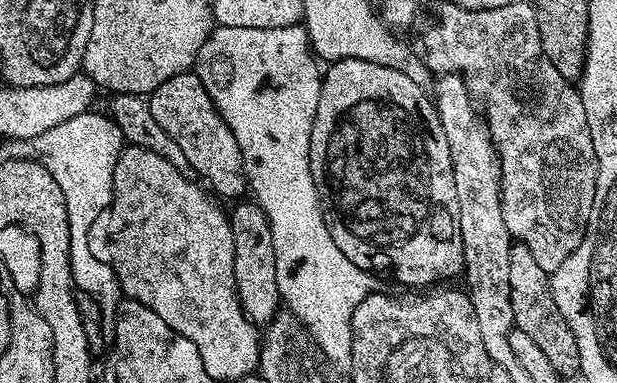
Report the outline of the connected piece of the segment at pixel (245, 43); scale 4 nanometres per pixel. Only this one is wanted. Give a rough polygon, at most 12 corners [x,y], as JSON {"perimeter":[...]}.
{"perimeter":[[300,24],[217,25],[195,72],[271,223],[284,308],[351,359],[374,274],[309,166],[320,76]]}

